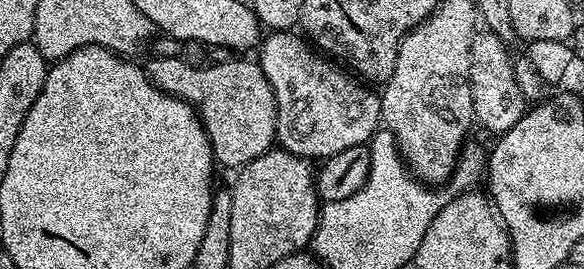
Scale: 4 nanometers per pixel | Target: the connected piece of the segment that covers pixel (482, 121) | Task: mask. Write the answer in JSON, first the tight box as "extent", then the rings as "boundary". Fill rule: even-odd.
{"extent":[469,29,527,137],"boundary":[[[488,29],[478,30],[471,41],[469,84],[473,98],[473,118],[478,128],[486,127],[494,131],[497,137],[518,123],[527,110],[523,89],[519,89],[519,81],[515,81],[514,56],[509,55],[509,51],[510,48]]]}

